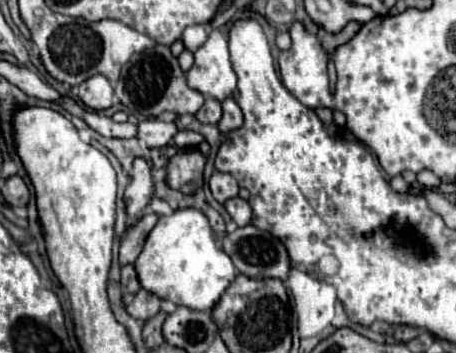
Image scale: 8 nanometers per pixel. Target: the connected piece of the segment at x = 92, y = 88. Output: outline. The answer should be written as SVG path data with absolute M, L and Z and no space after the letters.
M92 76L78 86L80 100L92 110L106 110L114 104L114 88L104 76Z

